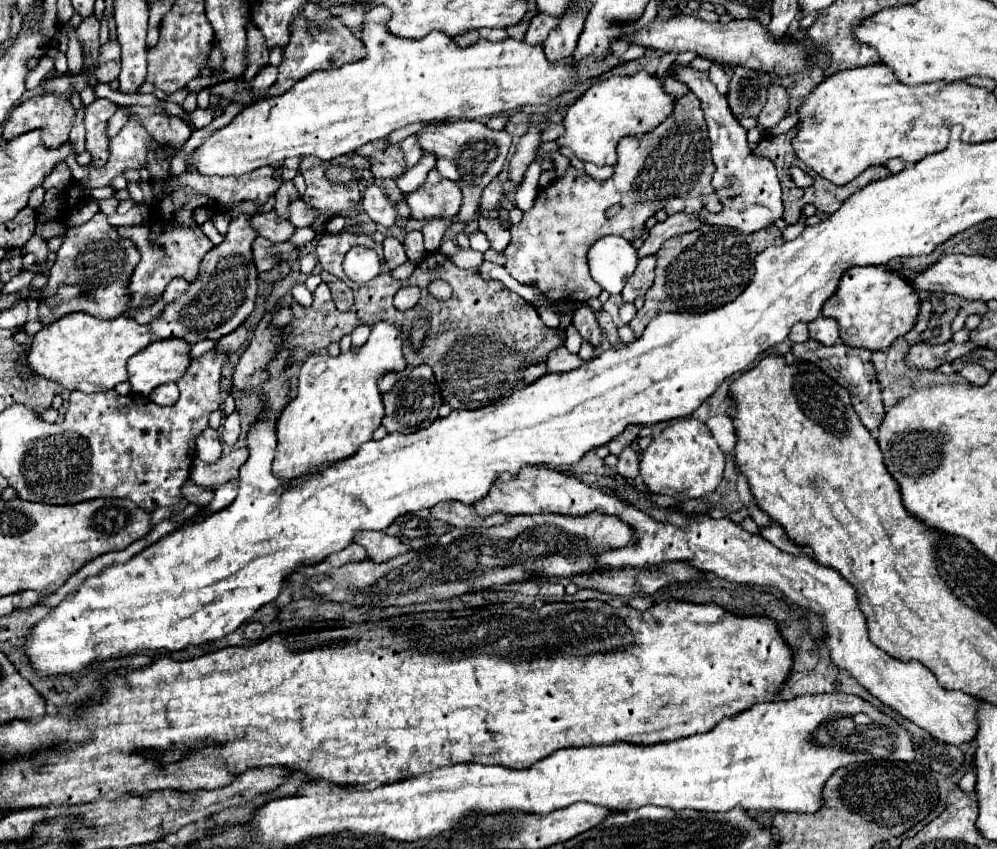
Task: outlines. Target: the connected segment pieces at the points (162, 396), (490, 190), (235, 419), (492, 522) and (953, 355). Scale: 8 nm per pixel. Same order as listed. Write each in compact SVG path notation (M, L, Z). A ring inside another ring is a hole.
M161 384L161 386L157 386L157 388L149 394L149 398L151 398L155 404L159 404L159 406L171 406L171 404L177 402L179 390L177 390L175 384Z
M495 178L495 182L491 182L491 186L487 186L487 190L483 190L483 198L481 198L481 208L483 210L495 210L499 208L499 200L503 198L503 184Z
M233 412L231 416L225 418L225 424L223 424L223 442L227 446L235 446L237 440L239 440L239 434L241 434L241 428L239 428L239 412Z
M441 502L431 508L431 514L437 520L443 520L457 528L489 528L499 526L509 520L507 514L493 514L491 518L481 518L473 506L463 506L461 502Z
M951 340L947 344L939 344L939 346L931 346L931 344L915 344L911 346L909 354L907 354L907 366L915 368L915 370L935 370L945 362L953 362L961 356L965 356L967 352L975 350L977 346L973 342L965 342L965 344L953 344Z

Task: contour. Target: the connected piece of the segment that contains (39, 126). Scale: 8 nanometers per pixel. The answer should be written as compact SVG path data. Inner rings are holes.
M37 94L25 102L21 102L17 108L13 108L9 120L3 126L3 140L13 140L25 132L31 130L41 130L43 132L43 142L47 148L55 148L61 146L69 140L69 132L71 126L75 122L75 108L71 106L67 96L59 96L59 94Z

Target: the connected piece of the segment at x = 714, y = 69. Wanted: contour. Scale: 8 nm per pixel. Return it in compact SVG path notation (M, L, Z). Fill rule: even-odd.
M713 62L711 68L709 68L709 78L721 94L727 94L727 86L729 86L729 80L731 80L731 70L733 70L731 66L721 66L719 62Z

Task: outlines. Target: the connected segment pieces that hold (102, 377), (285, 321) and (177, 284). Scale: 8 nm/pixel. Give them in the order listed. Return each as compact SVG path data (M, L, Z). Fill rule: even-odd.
M73 312L43 326L35 334L27 360L37 374L61 382L67 390L81 390L87 394L105 392L119 382L127 382L127 360L151 342L153 334L149 324L141 326L127 316L105 320L85 312Z
M273 308L269 310L269 312L273 312L273 326L275 328L285 328L285 326L289 326L291 322L293 322L293 314L291 314L291 310L289 308L283 308L283 310L279 310L279 312L275 312Z
M175 278L175 282L171 282L171 286L167 286L167 290L165 290L165 294L163 294L165 304L175 302L181 294L185 294L185 292L187 292L187 288L189 288L189 284L187 284L187 282L183 282L181 278Z

